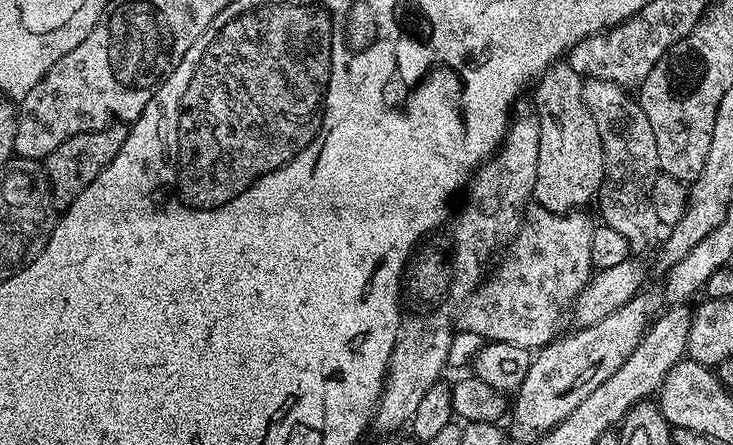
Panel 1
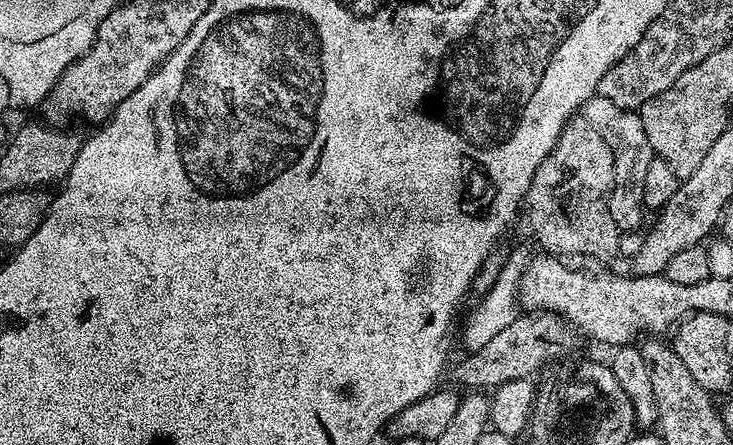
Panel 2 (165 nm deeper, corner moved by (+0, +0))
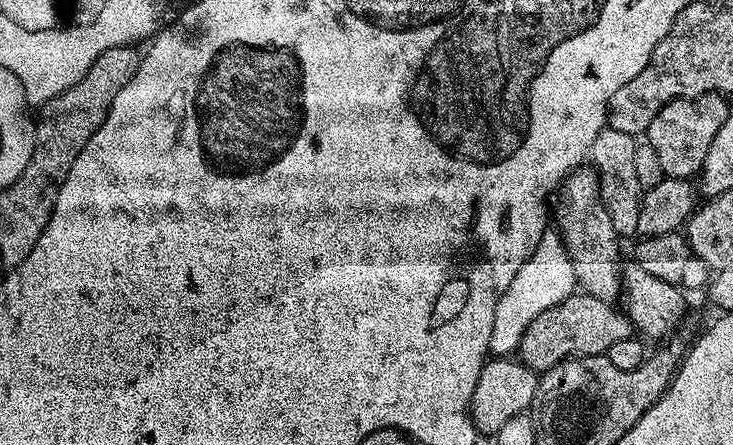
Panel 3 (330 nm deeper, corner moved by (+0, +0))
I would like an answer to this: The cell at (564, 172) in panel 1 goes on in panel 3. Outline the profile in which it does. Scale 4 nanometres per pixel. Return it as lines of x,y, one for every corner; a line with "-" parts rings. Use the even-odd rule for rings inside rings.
581,166
571,172
560,185
559,196
560,201
554,204
554,224
574,262
577,285
594,298
615,301
622,292
622,240
617,236
614,224
610,222
610,214
601,201
600,177
595,167

